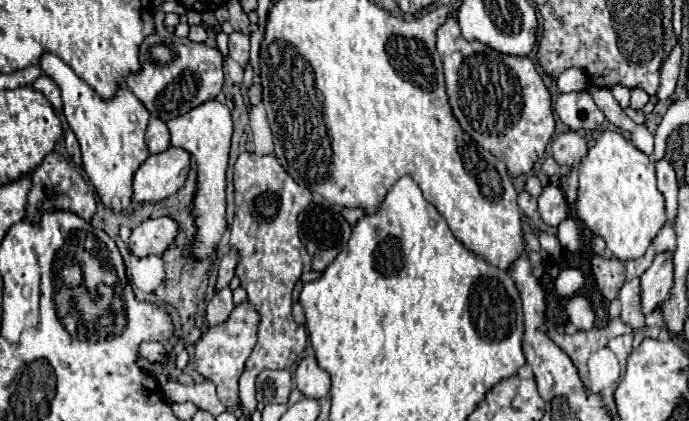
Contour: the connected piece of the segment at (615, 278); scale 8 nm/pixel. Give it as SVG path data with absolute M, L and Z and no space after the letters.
M594 256L592 258L592 272L598 284L598 290L604 294L606 300L614 300L626 280L626 268L624 262L618 258L604 258L604 256Z

